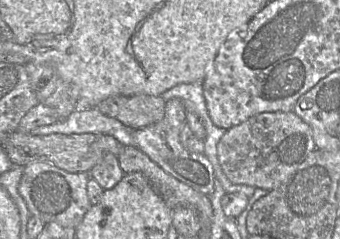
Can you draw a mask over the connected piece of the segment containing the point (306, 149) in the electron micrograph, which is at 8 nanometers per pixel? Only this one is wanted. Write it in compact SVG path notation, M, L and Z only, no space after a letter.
M293 111L264 112L227 129L217 143L217 157L232 183L271 191L280 187L314 149L311 127Z

